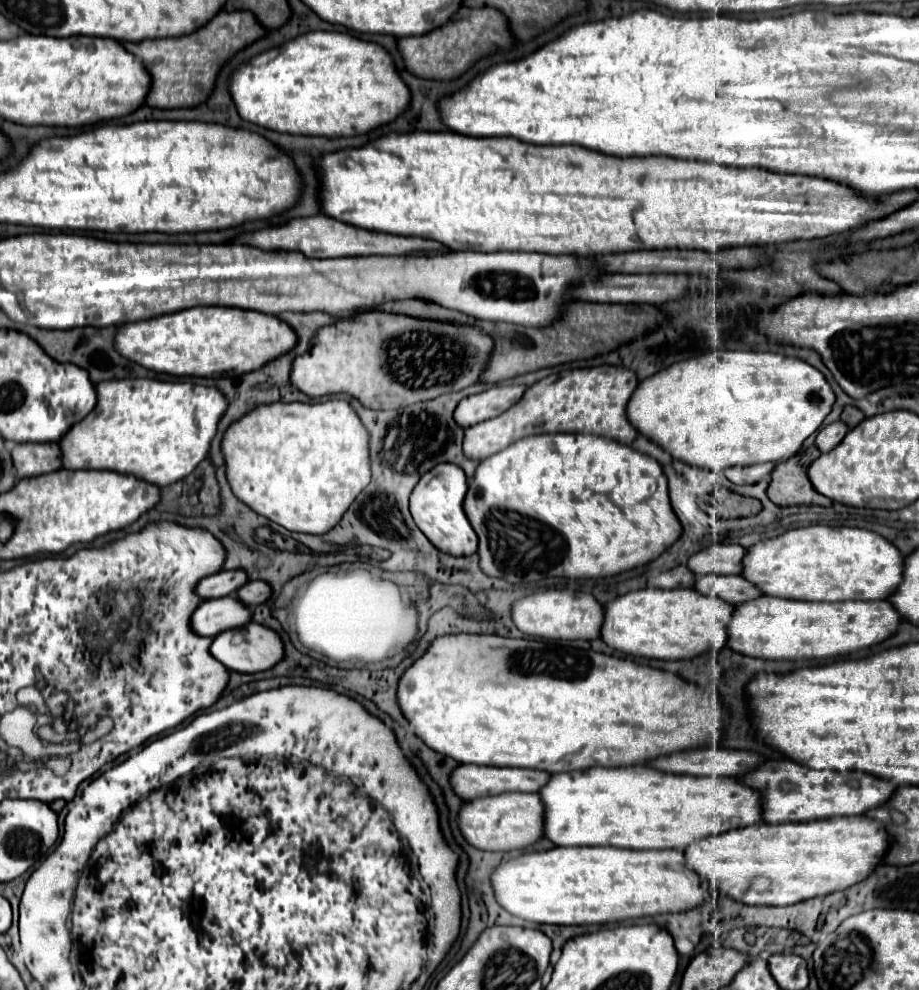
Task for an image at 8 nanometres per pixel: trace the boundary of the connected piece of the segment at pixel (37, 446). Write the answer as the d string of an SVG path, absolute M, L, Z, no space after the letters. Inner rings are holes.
M17 443L11 459L19 479L61 469L61 451L55 443Z

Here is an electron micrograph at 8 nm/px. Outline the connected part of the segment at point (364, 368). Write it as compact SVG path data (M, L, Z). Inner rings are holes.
M369 311L355 321L337 321L331 327L319 329L311 343L311 353L295 359L291 371L291 383L309 397L323 397L335 393L349 393L367 409L399 409L419 401L431 401L443 393L461 391L481 381L491 353L495 349L493 337L489 337L477 325L417 319L409 315Z

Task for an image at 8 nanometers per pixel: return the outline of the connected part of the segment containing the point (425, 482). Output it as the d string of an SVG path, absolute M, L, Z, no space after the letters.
M439 463L415 485L409 497L409 509L417 527L427 539L443 553L449 555L471 555L477 551L477 535L463 511L463 499L467 493L467 479L461 467L453 463Z

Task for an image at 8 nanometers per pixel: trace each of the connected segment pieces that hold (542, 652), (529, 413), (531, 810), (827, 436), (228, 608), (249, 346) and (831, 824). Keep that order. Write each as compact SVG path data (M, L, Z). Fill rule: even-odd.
M443 635L433 641L429 651L415 661L399 681L399 705L403 715L411 721L419 739L437 753L449 755L459 763L475 763L475 765L493 765L493 767L527 767L541 769L547 773L563 773L563 771L579 771L589 767L629 767L639 763L649 763L655 757L671 755L677 751L697 749L705 745L713 745L721 741L723 729L727 725L727 709L723 707L717 695L709 695L707 689L693 685L681 679L675 673L653 669L649 665L639 665L629 659L585 651L577 647L567 647L555 641L533 641L533 639L507 639L499 635Z
M601 365L589 369L569 369L555 375L549 375L537 383L533 383L523 397L505 413L495 419L481 421L465 431L463 439L463 453L469 459L481 461L487 459L507 445L529 437L529 435L543 435L543 433L587 433L599 435L607 439L615 439L639 453L645 453L659 461L661 465L671 463L671 455L657 447L653 441L643 437L633 429L627 421L625 405L637 387L637 375L625 367Z
M501 793L479 797L461 809L461 831L465 839L483 851L517 851L533 845L543 837L545 807L537 793Z
M835 421L835 423L829 423L829 425L825 425L819 433L817 433L817 439L815 439L815 445L819 447L819 451L821 453L827 453L827 451L831 451L833 447L837 447L841 441L843 441L843 437L847 435L847 425L843 423L843 421Z
M235 595L203 601L191 617L191 627L197 635L215 637L227 629L239 629L251 623L253 611L243 605Z
M191 307L147 321L127 323L115 339L123 357L147 369L179 377L221 377L231 371L243 375L289 353L297 343L295 329L279 317L237 307Z
M847 815L847 817L829 817L829 819L809 821L809 823L783 823L783 825L761 823L743 829L733 829L723 835L715 835L691 843L691 847L685 847L683 853L689 859L689 869L703 875L707 883L719 891L721 897L733 897L747 905L785 907L813 897L849 889L851 885L857 885L863 879L867 879L889 849L891 841L887 841L887 837L889 833L885 831L885 825L881 821L869 819L865 815ZM755 877L767 877L771 881L769 891L759 893L751 889L751 879Z

